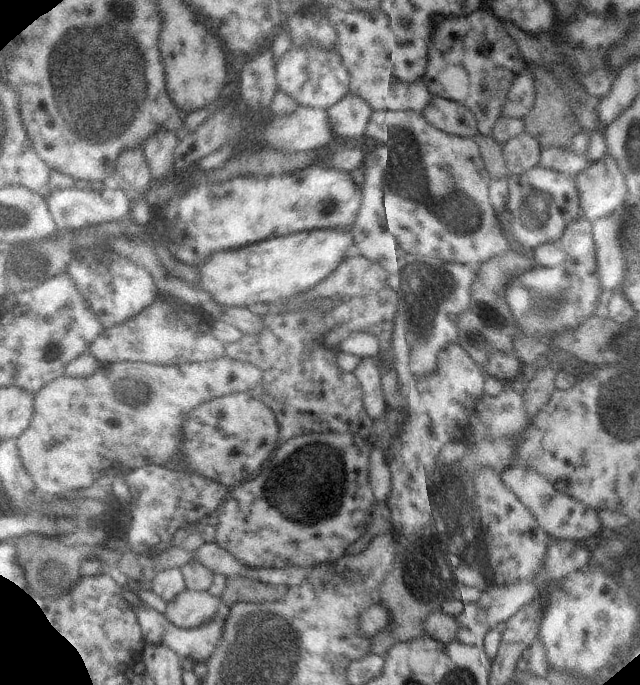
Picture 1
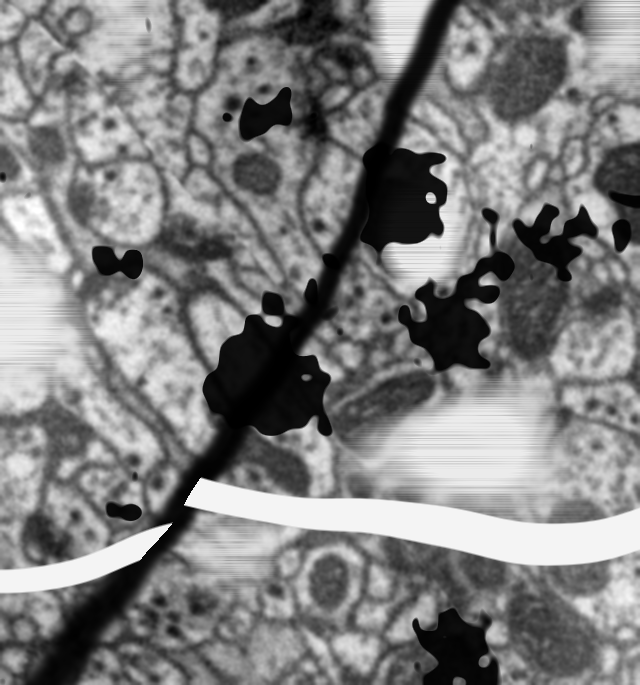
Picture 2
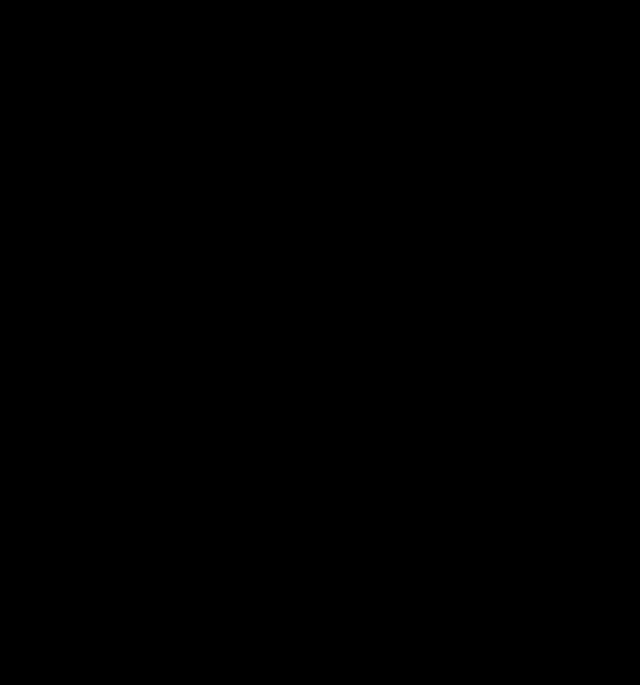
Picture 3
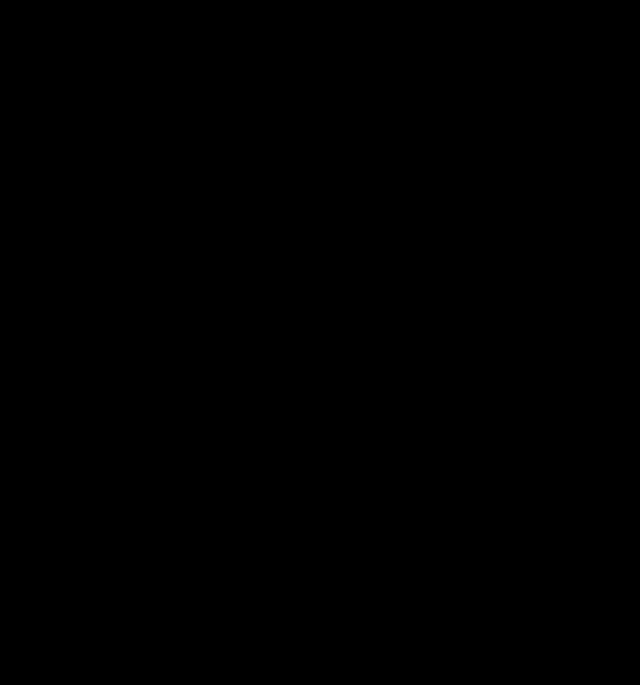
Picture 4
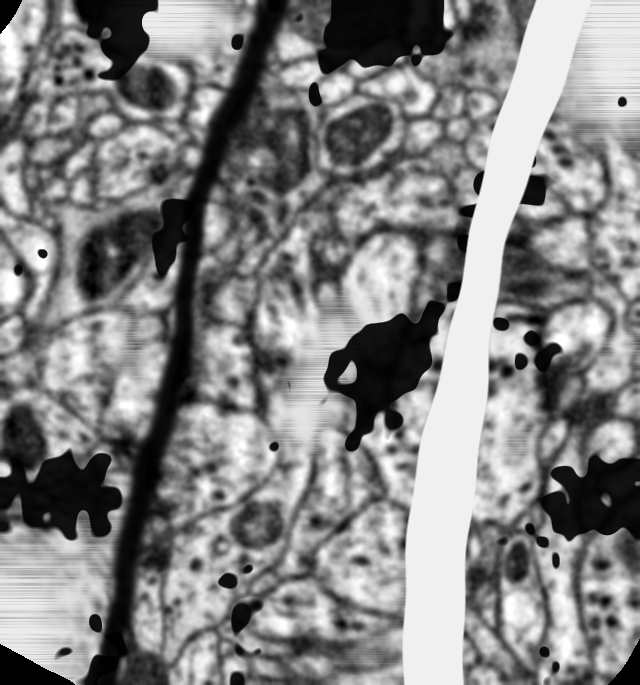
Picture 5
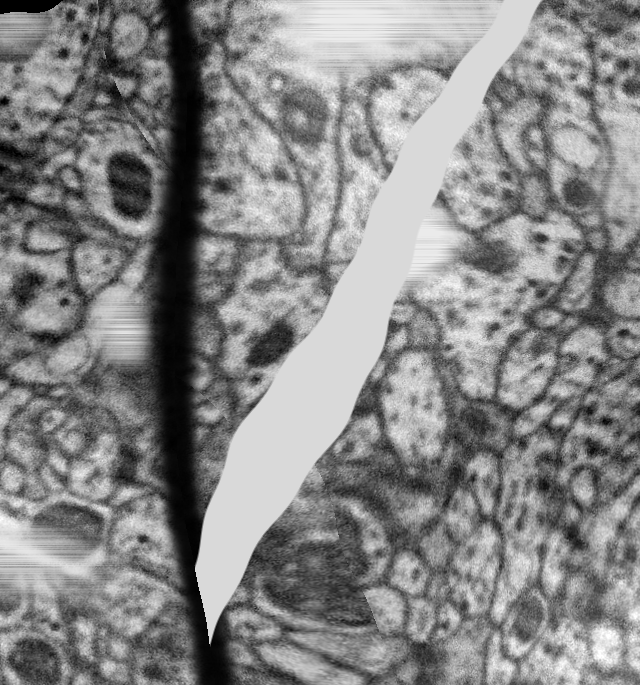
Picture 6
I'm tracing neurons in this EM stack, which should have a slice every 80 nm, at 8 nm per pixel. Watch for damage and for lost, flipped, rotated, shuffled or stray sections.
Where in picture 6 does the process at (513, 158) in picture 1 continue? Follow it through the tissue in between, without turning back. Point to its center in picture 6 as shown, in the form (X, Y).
(423, 617)

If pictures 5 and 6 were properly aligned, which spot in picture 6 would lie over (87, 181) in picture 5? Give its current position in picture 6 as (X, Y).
(71, 431)

